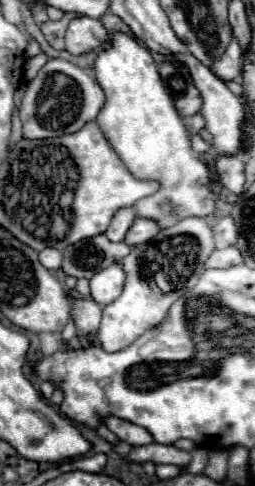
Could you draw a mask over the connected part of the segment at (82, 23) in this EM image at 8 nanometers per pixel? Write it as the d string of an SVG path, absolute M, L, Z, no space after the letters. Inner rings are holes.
M89 16L73 18L69 22L67 34L65 34L67 52L73 56L101 50L101 48L105 48L107 40L109 40L107 28L101 24L101 20L89 18Z

